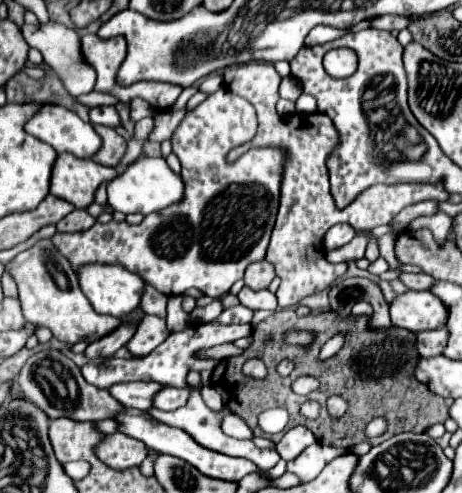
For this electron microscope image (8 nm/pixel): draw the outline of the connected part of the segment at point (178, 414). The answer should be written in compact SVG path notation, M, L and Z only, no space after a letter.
M192 392L190 403L187 403L184 407L176 411L170 412L170 414L162 413L162 411L158 411L158 409L150 409L148 413L150 413L154 419L166 423L166 425L184 429L186 433L190 433L190 435L192 435L198 443L202 443L204 447L210 447L212 451L222 451L224 455L232 455L232 457L246 457L246 459L250 459L252 463L256 463L260 469L270 469L270 467L274 467L274 465L278 463L278 459L280 459L278 453L272 451L272 449L258 449L252 441L238 441L238 439L232 439L232 437L224 435L224 431L222 431L222 420L227 414L231 413L230 410L226 405L224 405L221 411L208 409L199 392Z

